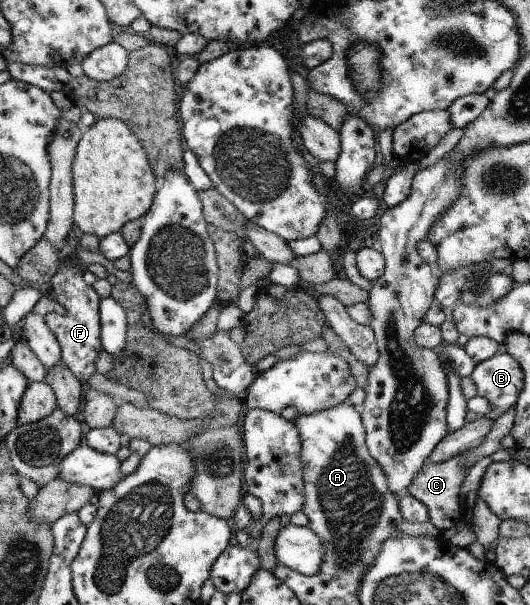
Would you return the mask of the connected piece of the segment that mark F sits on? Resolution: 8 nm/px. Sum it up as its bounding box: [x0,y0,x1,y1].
[44,239,103,383]

